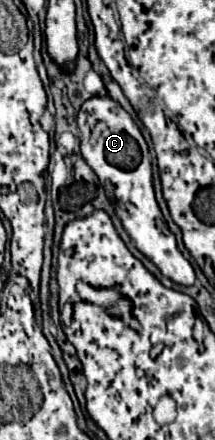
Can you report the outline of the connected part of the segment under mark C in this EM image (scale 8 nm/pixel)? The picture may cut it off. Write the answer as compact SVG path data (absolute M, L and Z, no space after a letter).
M95 95L81 105L77 113L77 125L81 139L81 155L95 171L99 181L105 185L105 189L111 191L113 183L113 197L117 201L115 213L121 219L129 237L135 241L135 247L145 257L149 257L159 267L159 271L171 281L179 285L193 285L196 280L194 268L177 249L175 235L169 231L155 201L151 157L137 123L117 101L113 101L111 97L103 99Z

